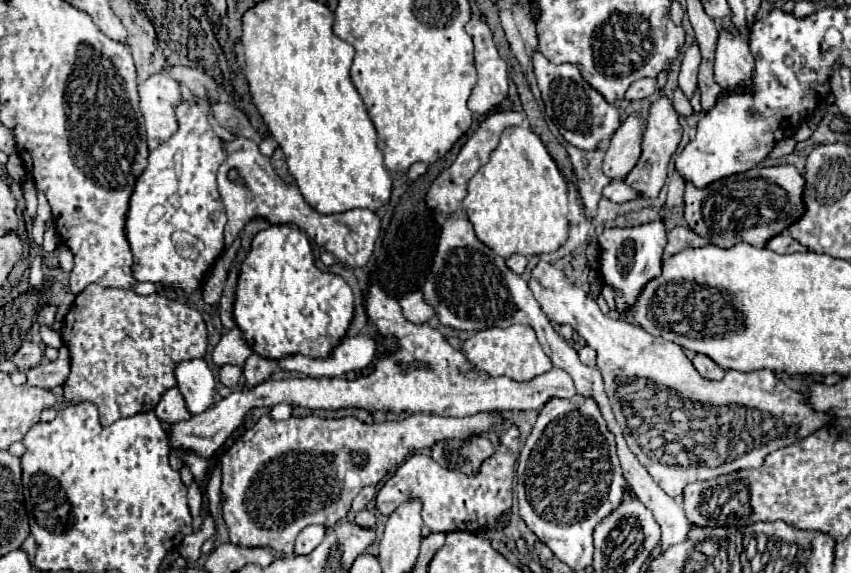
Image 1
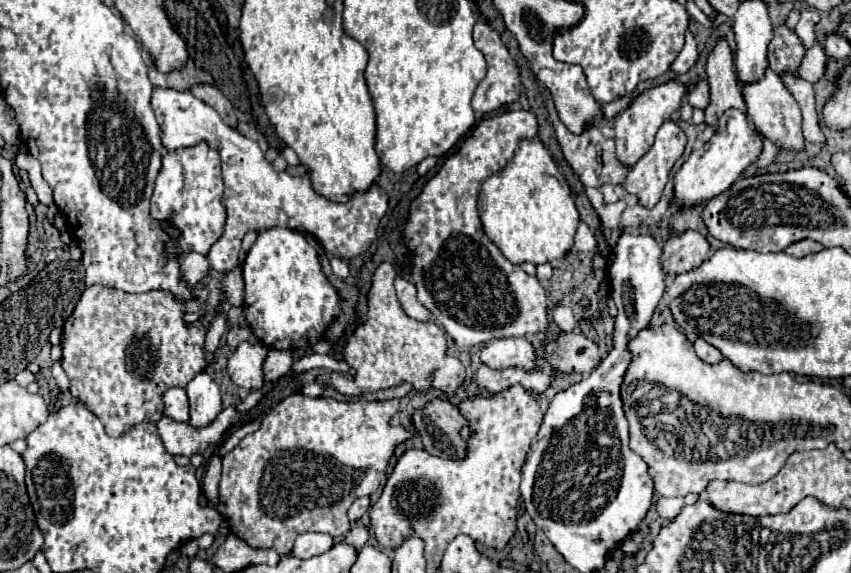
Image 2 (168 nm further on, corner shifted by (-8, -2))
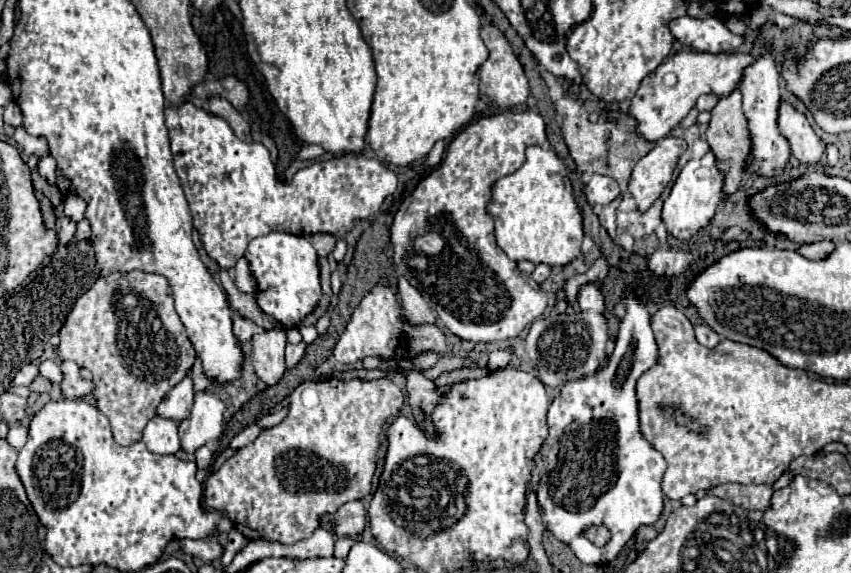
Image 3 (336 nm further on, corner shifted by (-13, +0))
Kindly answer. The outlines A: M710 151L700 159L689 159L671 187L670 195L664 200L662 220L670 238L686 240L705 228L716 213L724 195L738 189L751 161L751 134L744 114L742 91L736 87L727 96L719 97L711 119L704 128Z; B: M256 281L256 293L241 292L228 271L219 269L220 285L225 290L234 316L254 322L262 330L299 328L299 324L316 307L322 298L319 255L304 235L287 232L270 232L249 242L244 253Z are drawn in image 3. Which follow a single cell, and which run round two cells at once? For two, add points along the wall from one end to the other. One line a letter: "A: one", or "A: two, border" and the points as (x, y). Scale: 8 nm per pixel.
A: two, border (710, 151), (715, 156), (716, 165), (724, 174), (722, 186), (724, 194)
B: two, border (255, 294), (254, 298), (257, 305), (279, 326)

